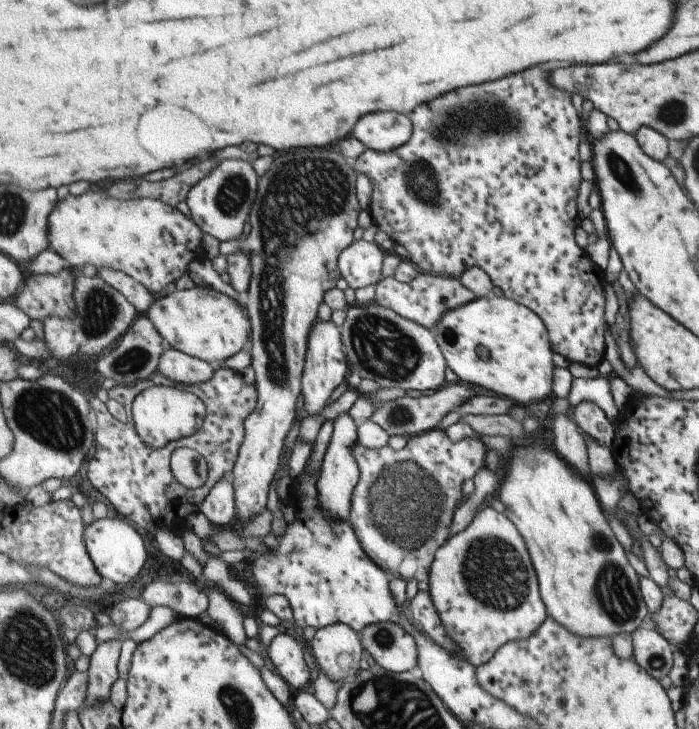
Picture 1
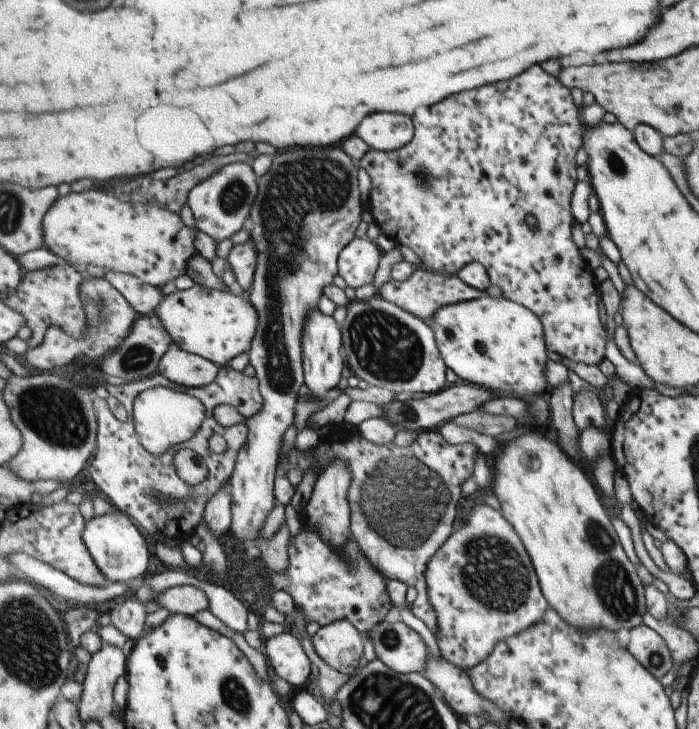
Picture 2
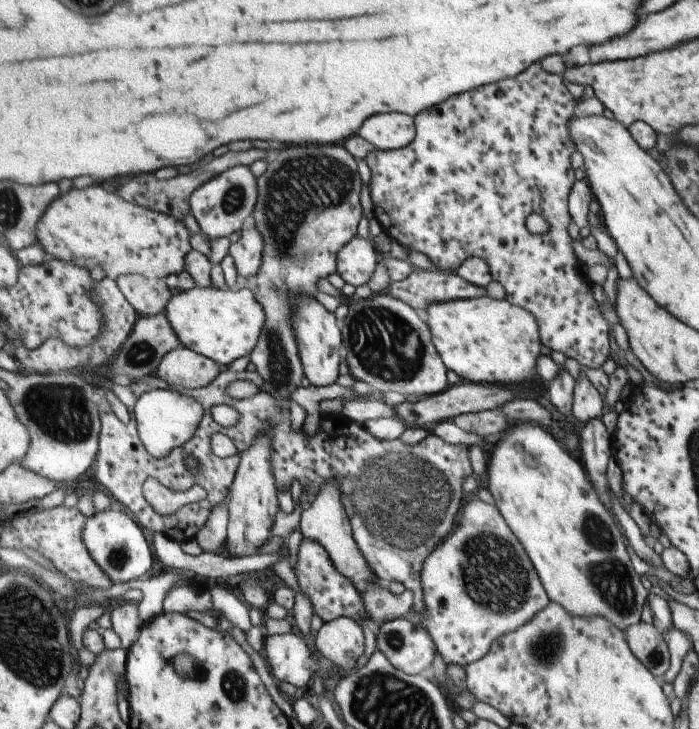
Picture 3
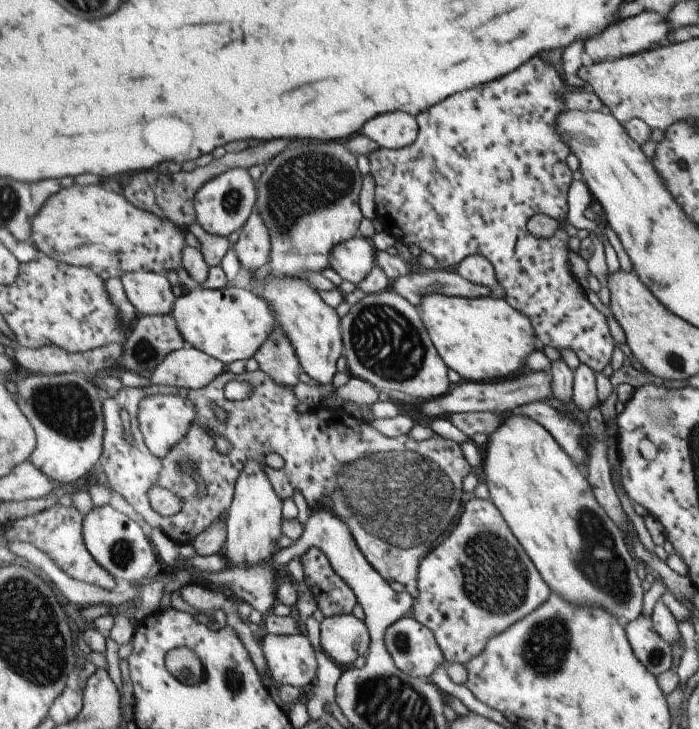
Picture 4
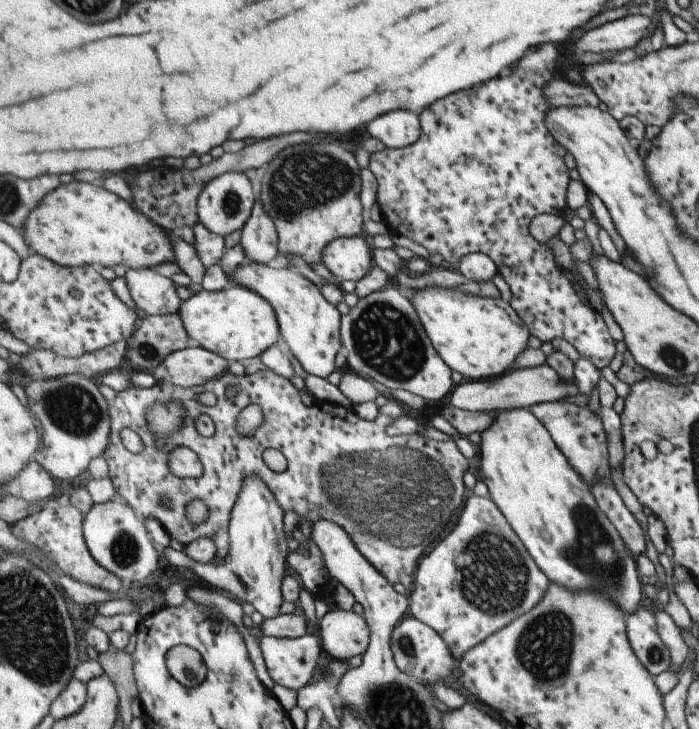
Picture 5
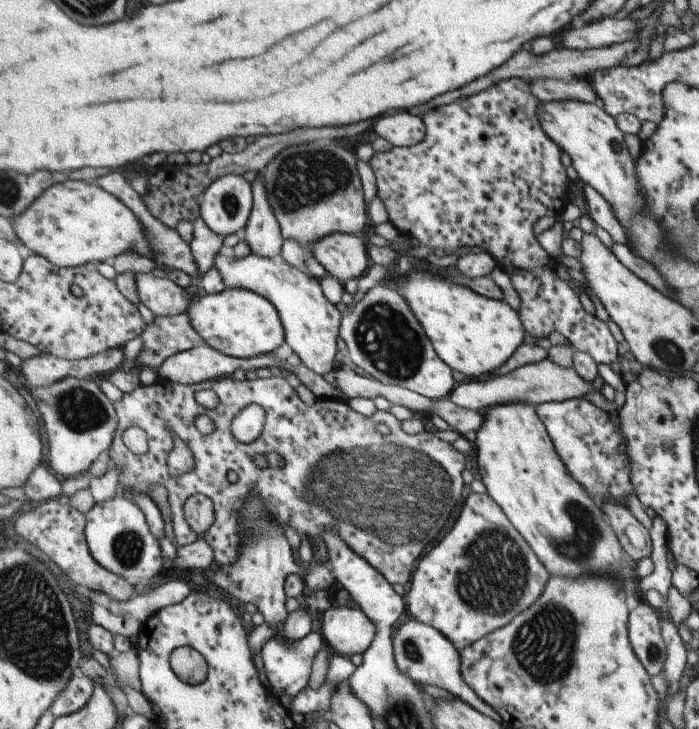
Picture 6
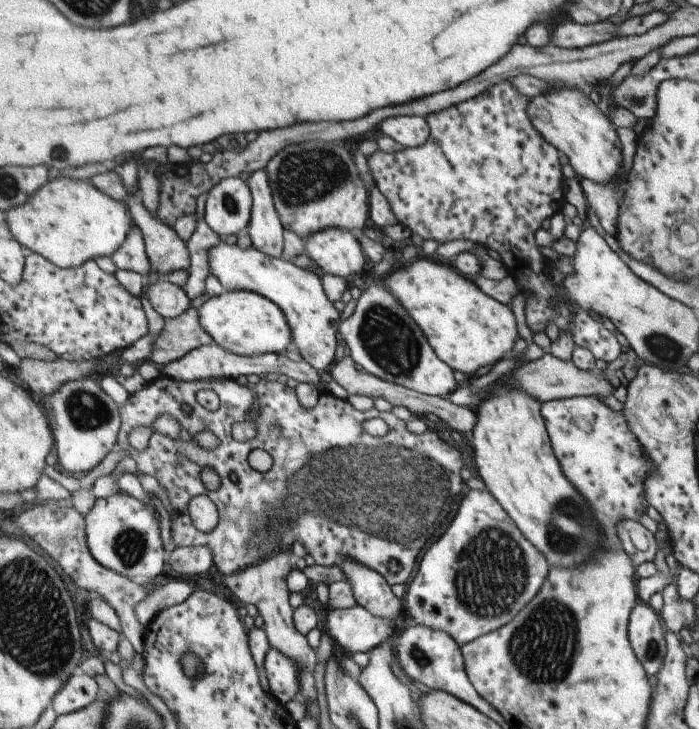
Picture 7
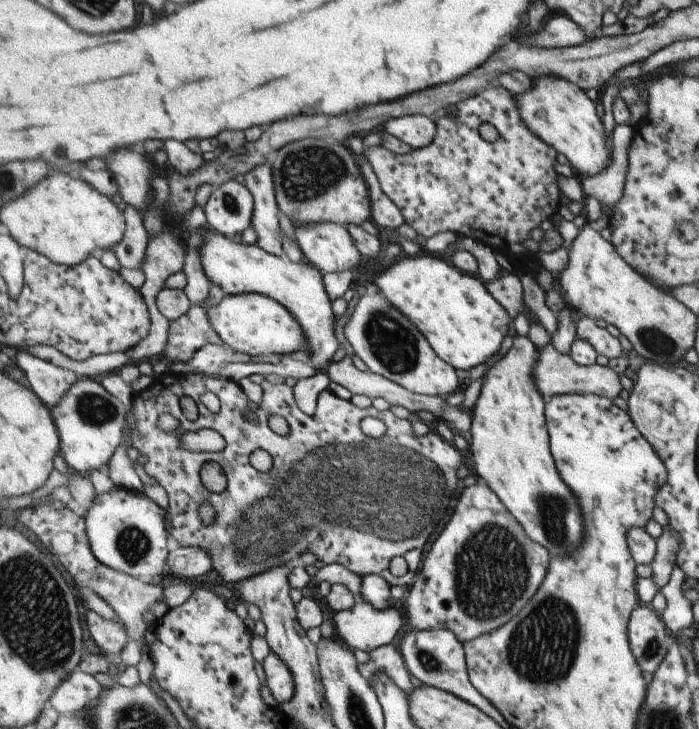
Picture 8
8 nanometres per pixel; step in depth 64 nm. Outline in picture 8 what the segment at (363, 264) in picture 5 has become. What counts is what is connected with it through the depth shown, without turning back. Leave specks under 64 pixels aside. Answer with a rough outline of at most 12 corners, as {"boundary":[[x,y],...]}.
{"boundary":[[346,225],[294,228],[307,261],[323,274],[356,272],[364,259]]}

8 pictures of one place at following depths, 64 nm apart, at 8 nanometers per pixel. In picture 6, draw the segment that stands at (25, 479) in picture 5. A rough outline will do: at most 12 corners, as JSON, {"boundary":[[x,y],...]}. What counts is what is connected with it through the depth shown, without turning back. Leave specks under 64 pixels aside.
{"boundary":[[45,462],[22,489],[33,505],[64,494],[61,478]]}

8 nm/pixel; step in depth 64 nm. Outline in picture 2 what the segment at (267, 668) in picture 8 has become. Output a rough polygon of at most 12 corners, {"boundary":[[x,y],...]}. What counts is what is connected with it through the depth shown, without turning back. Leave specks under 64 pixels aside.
{"boundary":[[284,632],[261,649],[272,674],[307,689],[313,661],[302,640]]}

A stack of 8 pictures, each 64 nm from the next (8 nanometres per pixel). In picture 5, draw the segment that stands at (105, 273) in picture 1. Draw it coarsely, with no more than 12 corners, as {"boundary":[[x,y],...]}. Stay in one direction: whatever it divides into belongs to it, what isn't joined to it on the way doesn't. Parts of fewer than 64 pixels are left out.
{"boundary":[[151,269],[125,276],[138,308],[177,314],[185,293]]}

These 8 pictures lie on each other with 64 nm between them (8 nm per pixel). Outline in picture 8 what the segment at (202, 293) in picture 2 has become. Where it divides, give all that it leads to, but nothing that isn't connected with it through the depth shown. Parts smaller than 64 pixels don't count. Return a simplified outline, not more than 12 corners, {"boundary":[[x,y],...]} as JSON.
{"boundary":[[259,293],[208,307],[225,345],[251,356],[307,344],[295,314]]}

